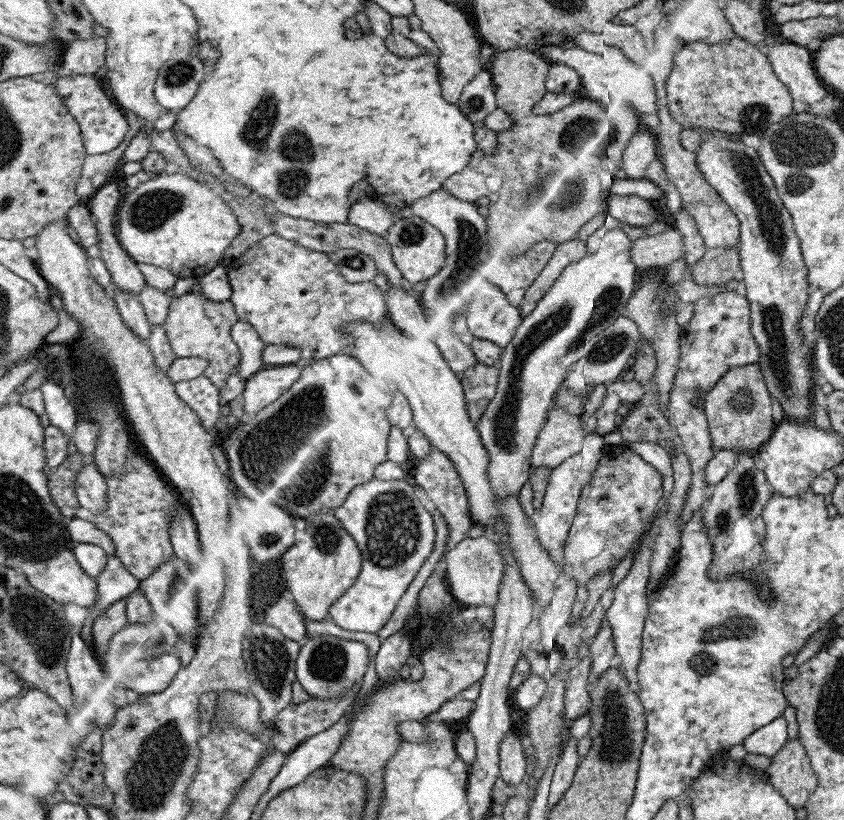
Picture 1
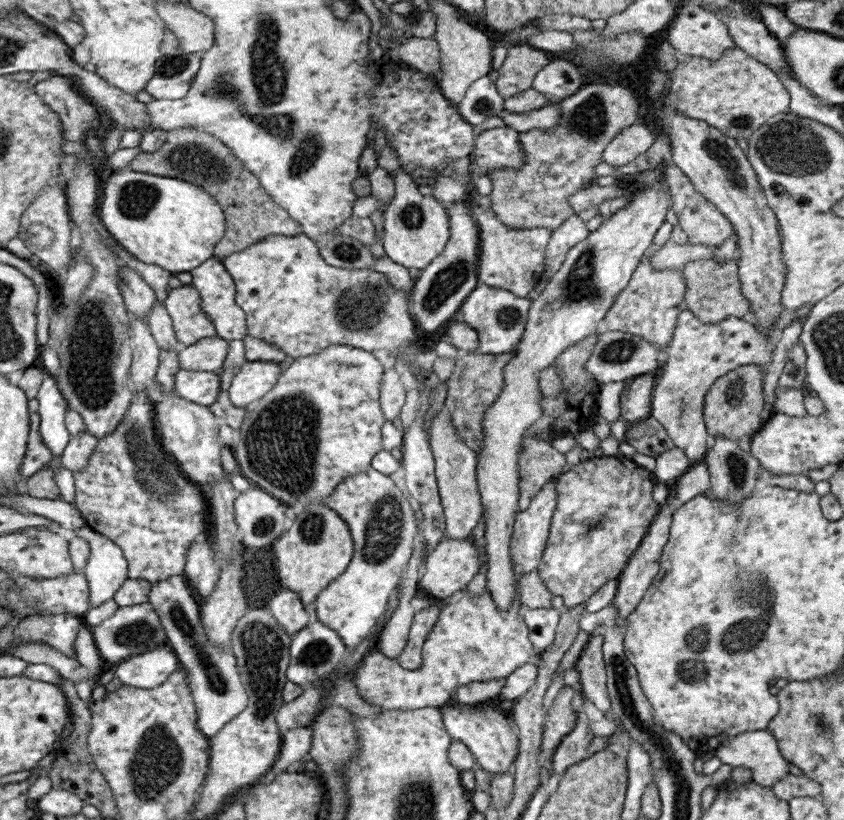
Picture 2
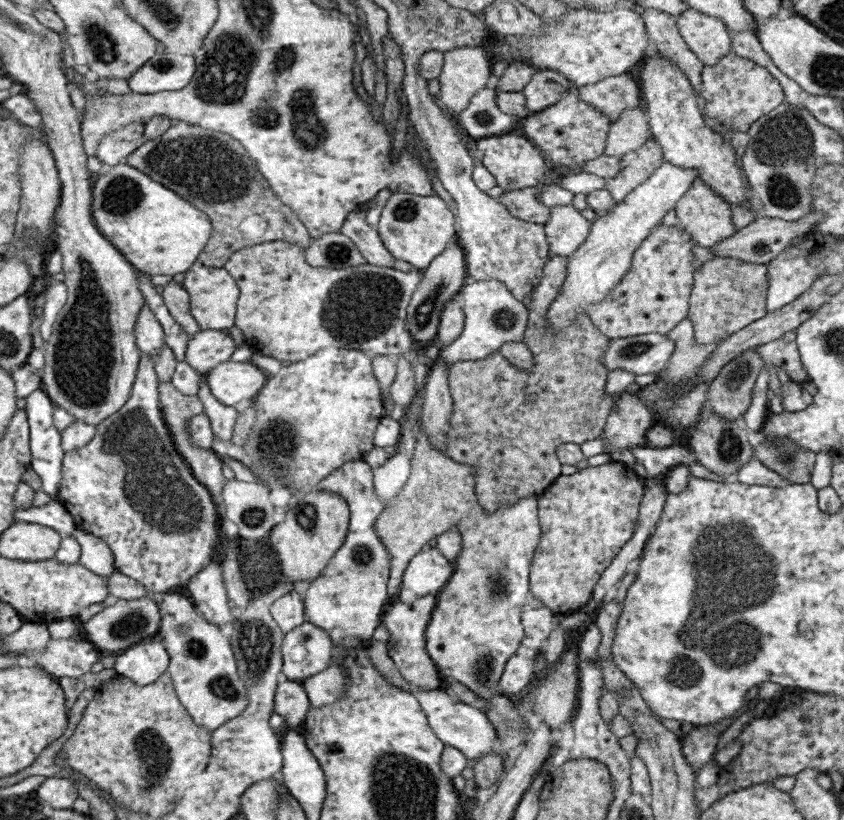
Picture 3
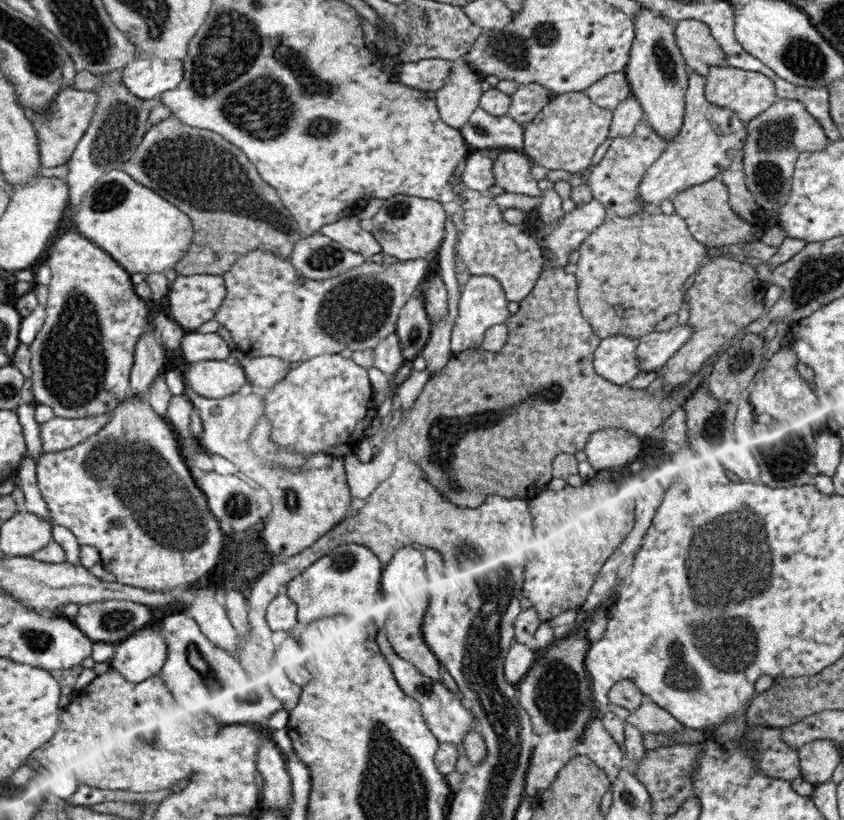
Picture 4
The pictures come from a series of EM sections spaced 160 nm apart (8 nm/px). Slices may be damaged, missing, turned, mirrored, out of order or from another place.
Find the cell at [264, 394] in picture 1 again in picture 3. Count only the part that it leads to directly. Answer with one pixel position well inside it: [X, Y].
[234, 381]

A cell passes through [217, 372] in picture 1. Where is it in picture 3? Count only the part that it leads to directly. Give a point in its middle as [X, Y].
[180, 302]

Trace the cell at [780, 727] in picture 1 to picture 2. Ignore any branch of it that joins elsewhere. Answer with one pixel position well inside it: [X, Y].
[759, 751]

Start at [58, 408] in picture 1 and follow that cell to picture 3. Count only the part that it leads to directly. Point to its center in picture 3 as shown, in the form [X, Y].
[46, 439]

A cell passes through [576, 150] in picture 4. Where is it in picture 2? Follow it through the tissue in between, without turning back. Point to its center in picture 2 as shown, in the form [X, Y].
[547, 119]

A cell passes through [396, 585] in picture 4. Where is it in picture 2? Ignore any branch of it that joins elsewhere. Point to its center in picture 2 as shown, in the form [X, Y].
[448, 571]

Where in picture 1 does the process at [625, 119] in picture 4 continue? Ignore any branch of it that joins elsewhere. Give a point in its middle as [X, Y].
[641, 150]

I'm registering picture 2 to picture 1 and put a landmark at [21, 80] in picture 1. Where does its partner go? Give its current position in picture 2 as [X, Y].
[24, 71]

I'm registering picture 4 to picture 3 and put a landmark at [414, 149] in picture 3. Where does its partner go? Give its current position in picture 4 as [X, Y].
[410, 151]

